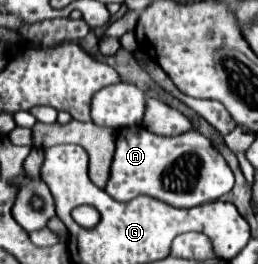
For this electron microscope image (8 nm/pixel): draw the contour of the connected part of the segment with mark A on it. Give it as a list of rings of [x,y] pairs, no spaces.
[[[125,126],[117,130],[111,178],[105,190],[119,202],[151,196],[175,208],[193,208],[221,198],[233,184],[235,178],[225,158],[201,132],[187,130],[179,136],[157,136],[143,126]]]

